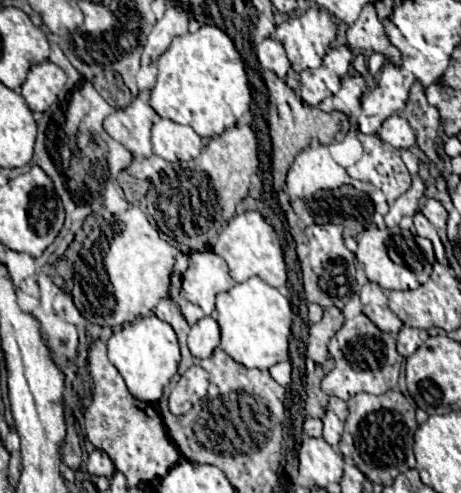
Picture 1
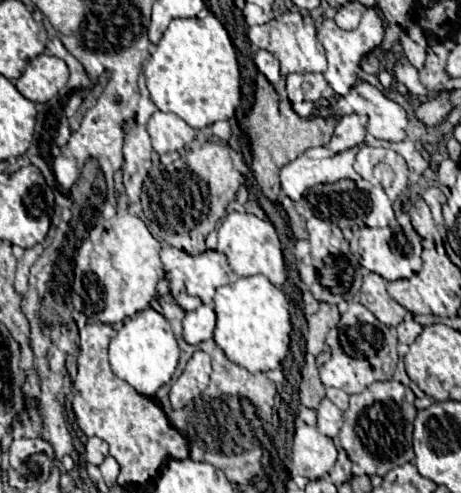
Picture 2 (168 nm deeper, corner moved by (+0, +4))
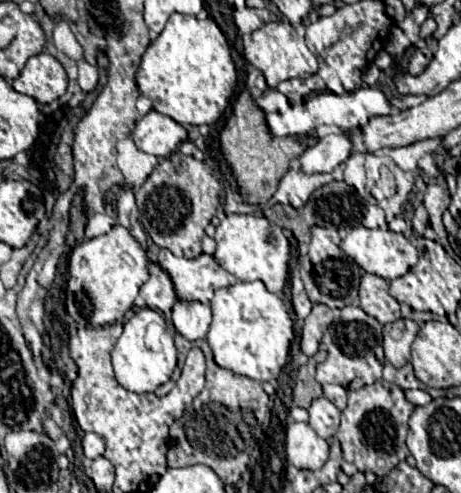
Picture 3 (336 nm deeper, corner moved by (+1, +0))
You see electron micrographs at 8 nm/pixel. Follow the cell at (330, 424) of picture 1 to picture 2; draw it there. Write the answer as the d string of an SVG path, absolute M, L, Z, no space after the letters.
M324 398L316 414L318 414L318 430L328 438L336 438L342 428L342 412L330 400Z

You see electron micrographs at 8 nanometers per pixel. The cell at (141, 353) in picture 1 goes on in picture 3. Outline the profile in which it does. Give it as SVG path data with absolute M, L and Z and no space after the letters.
M145 308L133 312L127 318L123 326L123 334L119 336L111 352L111 360L113 360L117 382L129 392L137 392L137 394L155 392L157 386L165 384L177 366L177 350L175 350L173 334L167 330L163 316L155 310L145 310Z

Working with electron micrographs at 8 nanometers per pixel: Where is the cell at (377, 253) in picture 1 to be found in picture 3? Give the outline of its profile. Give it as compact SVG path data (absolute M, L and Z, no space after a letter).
M357 226L345 236L341 250L365 272L385 280L399 278L411 268L397 234L391 230L369 230L365 226Z

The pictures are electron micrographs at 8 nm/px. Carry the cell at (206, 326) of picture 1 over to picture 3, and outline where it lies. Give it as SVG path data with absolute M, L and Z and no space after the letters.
M177 300L173 306L173 326L187 340L205 338L211 324L211 308L201 302Z

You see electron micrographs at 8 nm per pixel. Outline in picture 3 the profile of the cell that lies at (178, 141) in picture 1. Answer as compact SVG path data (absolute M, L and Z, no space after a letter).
M149 110L131 132L135 146L153 156L169 156L187 138L187 130L173 118Z

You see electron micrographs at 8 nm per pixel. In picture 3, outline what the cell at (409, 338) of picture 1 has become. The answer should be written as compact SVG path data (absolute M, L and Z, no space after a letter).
M395 320L383 326L383 350L385 364L393 368L403 368L411 360L411 344L419 332L419 326L413 320Z

